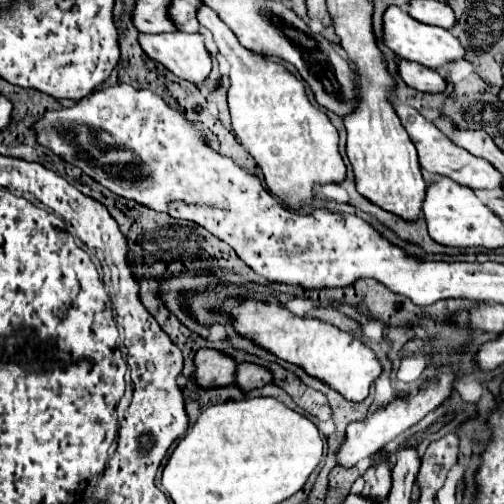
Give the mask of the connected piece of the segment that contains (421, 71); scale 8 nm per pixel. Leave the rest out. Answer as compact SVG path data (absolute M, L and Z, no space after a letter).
M402 59L402 61L400 61L400 75L402 75L402 79L404 79L410 87L414 87L414 89L418 89L418 91L442 93L442 91L446 89L444 77L442 77L438 71L428 69L428 67L420 65L420 63L412 63L412 61Z

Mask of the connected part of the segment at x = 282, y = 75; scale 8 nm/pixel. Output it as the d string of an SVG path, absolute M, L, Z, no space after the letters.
M208 5L200 7L198 21L210 29L218 51L230 61L228 109L232 127L240 145L262 169L268 189L290 209L298 211L306 201L314 199L316 185L342 183L346 165L338 151L338 131L328 115L308 99L304 81L294 77L284 65L242 47Z

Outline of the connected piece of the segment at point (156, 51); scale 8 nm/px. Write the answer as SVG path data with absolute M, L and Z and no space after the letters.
M160 33L160 35L140 35L140 45L144 53L162 63L176 77L200 85L208 79L212 71L212 59L206 49L204 37L194 33Z

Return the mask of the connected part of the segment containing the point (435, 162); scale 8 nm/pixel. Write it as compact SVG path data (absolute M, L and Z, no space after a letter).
M394 105L396 113L402 119L402 125L406 127L410 139L414 141L416 149L418 149L418 157L420 157L420 165L430 171L430 173L438 173L444 177L450 177L452 181L466 185L470 189L490 189L490 191L500 191L500 183L502 183L502 175L500 171L496 171L496 167L492 167L492 163L488 163L486 159L474 157L472 153L464 151L462 147L454 145L440 129L434 127L434 123L430 123L428 119L424 119L416 109L408 107L408 105Z

